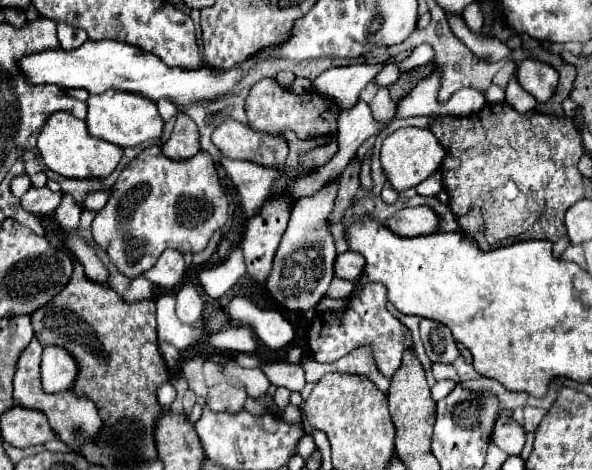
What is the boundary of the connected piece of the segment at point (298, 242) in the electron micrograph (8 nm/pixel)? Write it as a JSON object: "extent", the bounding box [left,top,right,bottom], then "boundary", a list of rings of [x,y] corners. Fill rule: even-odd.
{"extent":[266,179,338,311],"boundary":[[[338,179],[328,181],[316,195],[300,197],[294,201],[288,227],[282,235],[280,247],[276,249],[272,271],[266,279],[266,287],[272,297],[290,311],[314,311],[326,297],[330,281],[334,279],[336,247],[330,233],[330,215],[338,193]]]}

